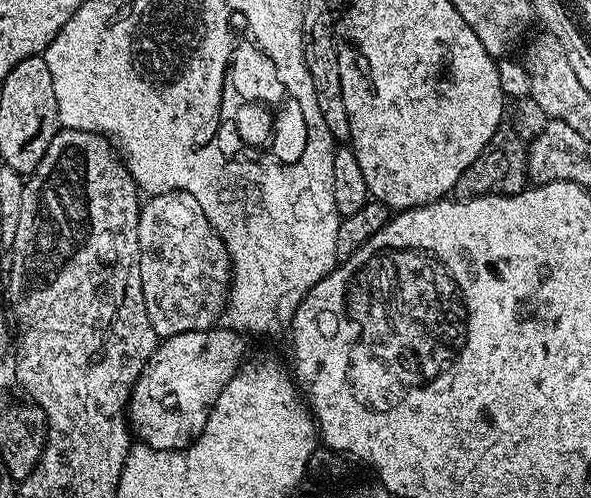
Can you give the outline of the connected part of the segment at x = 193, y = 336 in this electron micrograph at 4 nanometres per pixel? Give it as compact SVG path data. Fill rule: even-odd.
M227 326L161 339L128 395L126 419L135 439L150 448L175 452L199 438L218 394L245 363L244 340Z

